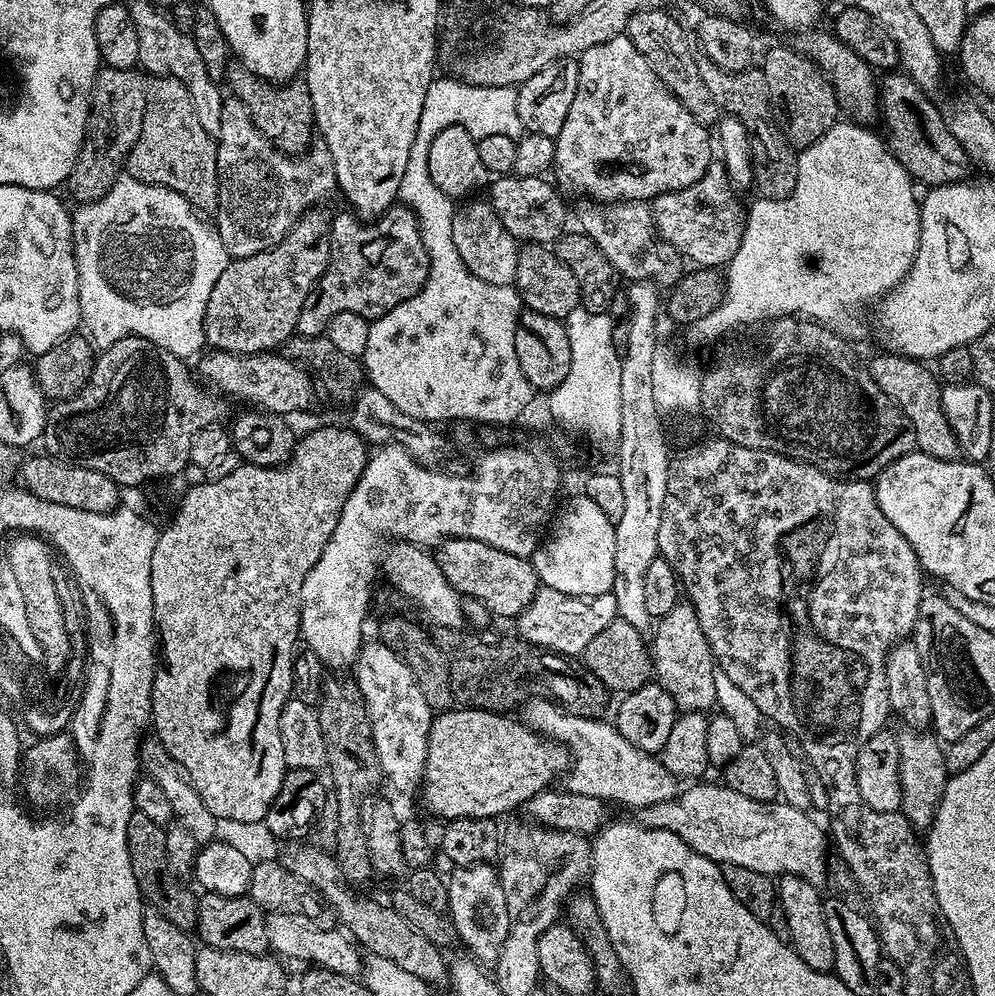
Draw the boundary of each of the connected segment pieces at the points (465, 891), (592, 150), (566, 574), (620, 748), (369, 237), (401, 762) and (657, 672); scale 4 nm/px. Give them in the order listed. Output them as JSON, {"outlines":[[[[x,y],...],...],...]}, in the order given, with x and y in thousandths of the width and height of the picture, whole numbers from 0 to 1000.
{"outlines":[[[[473,867],[467,871],[455,870],[454,877],[449,877],[450,915],[454,929],[458,932],[461,945],[470,950],[475,961],[483,969],[497,969],[498,963],[505,958],[505,950],[509,946],[509,938],[513,934],[513,918],[509,918],[509,898],[505,898],[505,886],[502,874],[494,867]]],[[[630,35],[595,46],[581,59],[583,69],[577,103],[573,114],[569,114],[569,122],[565,122],[565,131],[557,138],[557,181],[564,194],[596,203],[654,203],[660,197],[702,183],[702,179],[710,175],[718,161],[718,145],[712,142],[713,130],[703,124],[697,114],[681,102]]],[[[580,496],[565,514],[566,510],[553,537],[533,560],[539,570],[539,579],[546,589],[565,592],[565,596],[574,598],[600,598],[613,594],[617,584],[619,527],[586,496]]],[[[531,701],[522,708],[521,722],[535,735],[542,735],[552,743],[560,743],[573,756],[573,770],[569,776],[570,794],[589,797],[599,805],[616,803],[631,811],[653,813],[661,805],[676,803],[681,797],[681,784],[659,759],[651,759],[619,735],[606,722],[590,723],[582,717],[566,715],[562,706],[551,701]]],[[[395,207],[373,223],[367,223],[353,211],[338,213],[334,218],[330,244],[332,259],[324,279],[304,303],[297,333],[304,337],[329,334],[336,315],[351,313],[371,323],[416,299],[430,279],[432,263],[424,243],[422,224],[413,209]]],[[[375,645],[367,646],[361,654],[356,668],[356,682],[362,691],[364,701],[370,710],[370,720],[374,726],[374,744],[382,762],[382,774],[402,795],[414,795],[423,790],[426,782],[426,762],[430,752],[430,734],[436,722],[435,708],[426,700],[418,684],[419,676],[408,669],[408,665],[396,653],[387,647]]],[[[681,605],[677,612],[673,612],[673,616],[658,623],[653,639],[653,654],[658,686],[664,687],[669,697],[673,697],[683,715],[712,717],[721,710],[718,681],[722,678],[722,672],[716,661],[716,651],[710,645],[710,637],[706,637],[706,629],[695,606]]]]}

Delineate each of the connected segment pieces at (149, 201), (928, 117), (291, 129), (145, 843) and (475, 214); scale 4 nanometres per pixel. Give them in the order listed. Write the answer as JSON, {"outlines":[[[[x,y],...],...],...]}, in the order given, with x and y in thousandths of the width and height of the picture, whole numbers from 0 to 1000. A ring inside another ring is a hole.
{"outlines":[[[[128,175],[122,176],[107,191],[103,199],[92,201],[89,205],[81,205],[71,214],[72,219],[72,253],[76,257],[76,270],[78,271],[78,299],[80,300],[80,320],[87,336],[97,350],[104,351],[111,348],[115,343],[119,343],[128,337],[142,337],[167,351],[171,355],[182,359],[190,359],[196,355],[200,349],[206,348],[205,343],[205,316],[207,315],[207,303],[211,303],[211,291],[215,291],[215,283],[223,276],[223,271],[227,271],[231,260],[227,247],[223,239],[217,234],[216,228],[209,225],[204,216],[193,208],[183,195],[179,195],[170,189],[164,189],[158,185],[148,185],[142,181],[137,181]]],[[[901,70],[883,81],[884,116],[892,132],[890,144],[897,159],[913,172],[918,182],[932,187],[963,185],[974,180],[975,162],[969,149],[955,135],[950,113],[937,105],[938,97],[928,92],[908,71]]],[[[240,62],[229,65],[227,73],[228,91],[247,106],[255,127],[280,153],[290,155],[305,155],[310,152],[316,141],[316,121],[314,118],[314,103],[309,83],[274,82],[265,80],[261,76],[246,68]],[[315,137],[315,141],[314,141]]],[[[134,814],[130,827],[127,829],[127,849],[131,857],[131,869],[135,873],[135,886],[139,890],[142,901],[150,904],[152,915],[157,916],[171,930],[179,930],[179,934],[192,937],[197,930],[198,897],[193,897],[185,889],[182,881],[175,879],[169,870],[167,861],[167,834],[147,817]]],[[[471,200],[458,209],[454,224],[456,247],[460,247],[460,255],[464,255],[464,263],[468,263],[468,267],[472,271],[472,275],[476,275],[476,279],[484,279],[484,283],[492,283],[496,287],[518,286],[524,246],[519,238],[513,235],[513,231],[509,231],[509,227],[505,227],[505,219],[501,219],[493,204],[489,200],[478,200]]]]}

